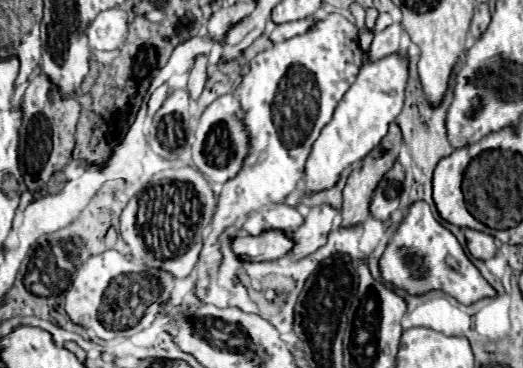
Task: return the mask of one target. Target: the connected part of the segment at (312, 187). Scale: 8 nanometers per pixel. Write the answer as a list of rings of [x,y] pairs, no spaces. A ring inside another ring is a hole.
[[[386,56],[376,62],[368,62],[360,68],[356,82],[348,88],[344,98],[338,102],[332,120],[324,126],[320,138],[312,146],[312,154],[306,162],[306,192],[322,192],[340,180],[344,168],[362,160],[388,132],[388,124],[400,114],[404,104],[404,88],[408,78],[406,58]]]

